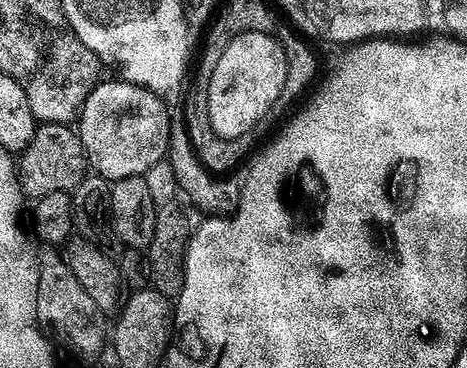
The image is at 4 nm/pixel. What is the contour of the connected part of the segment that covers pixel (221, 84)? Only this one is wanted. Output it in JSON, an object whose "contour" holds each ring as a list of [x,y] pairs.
{"contour":[[[249,31],[236,37],[220,53],[208,85],[208,121],[221,139],[242,139],[263,118],[269,116],[286,80],[286,51],[273,34]]]}

